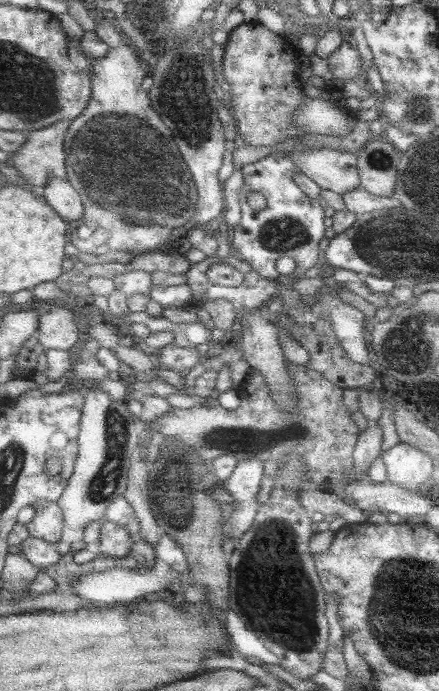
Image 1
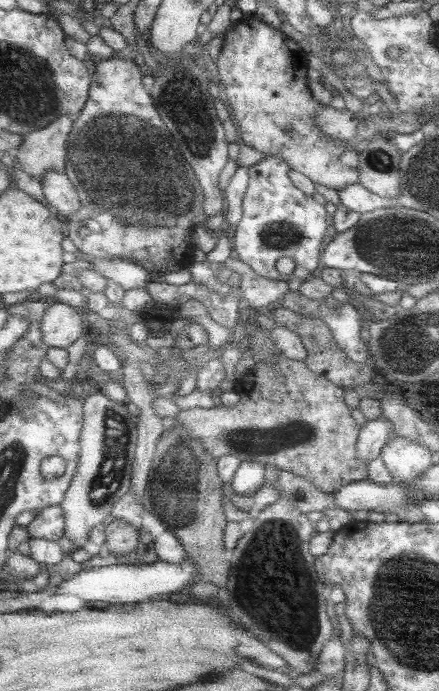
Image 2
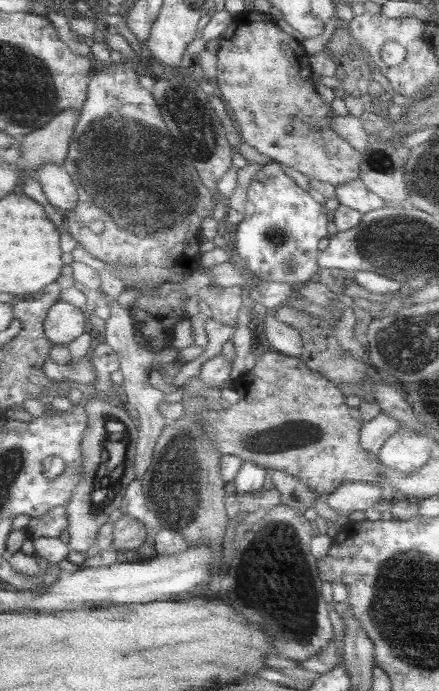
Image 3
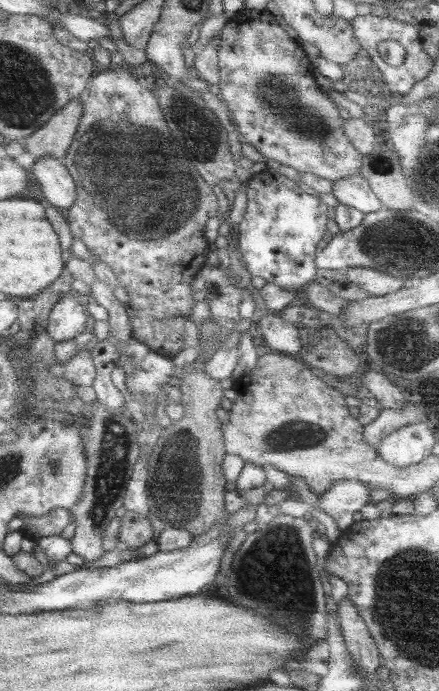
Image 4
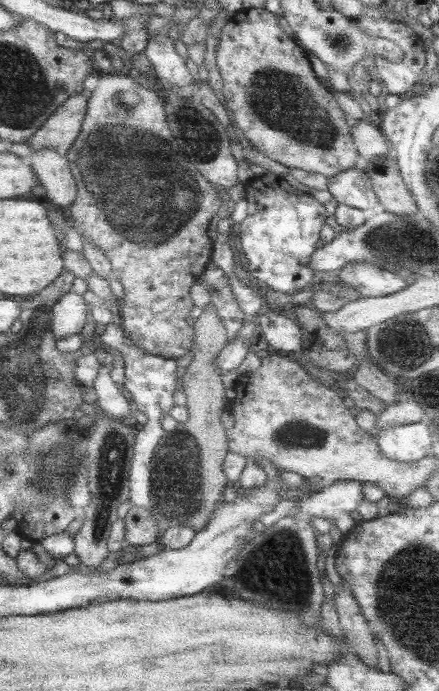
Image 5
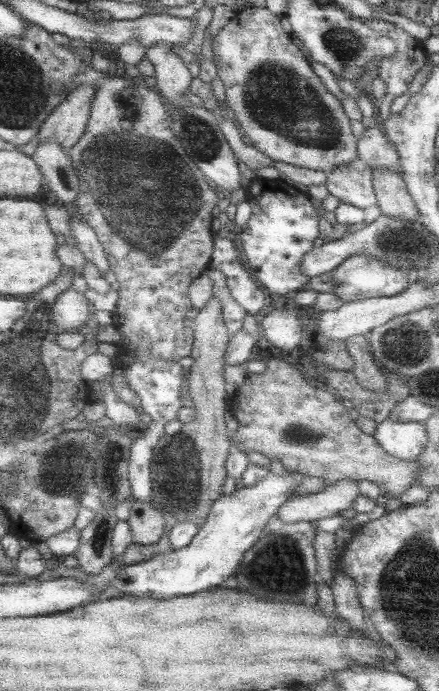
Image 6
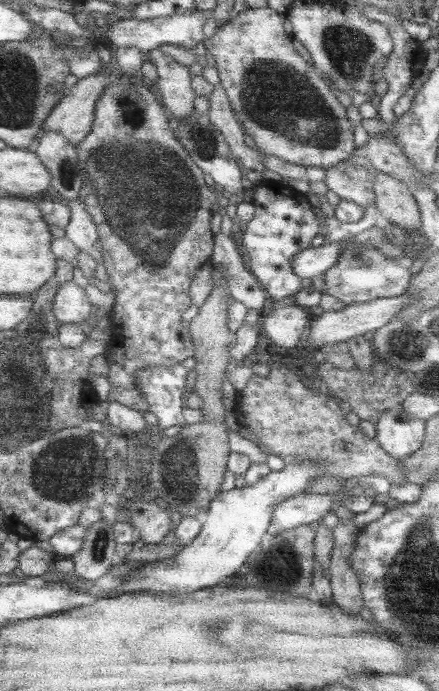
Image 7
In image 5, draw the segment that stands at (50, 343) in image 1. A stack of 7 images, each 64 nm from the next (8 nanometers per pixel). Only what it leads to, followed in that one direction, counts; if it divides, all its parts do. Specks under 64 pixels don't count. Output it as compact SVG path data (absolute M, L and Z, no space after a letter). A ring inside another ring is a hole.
M67 292L53 310L53 334L57 336L57 340L83 334L85 326L89 326L87 316L89 316L89 304L85 296Z

